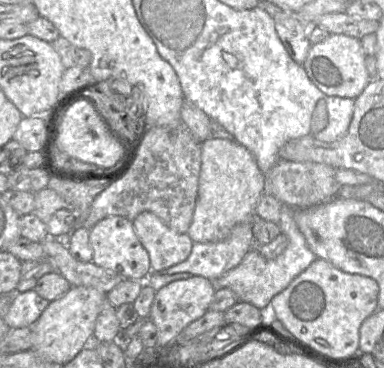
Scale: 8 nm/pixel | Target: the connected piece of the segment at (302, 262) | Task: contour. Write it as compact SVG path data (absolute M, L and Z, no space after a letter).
M281 209L278 225L281 233L287 237L288 245L278 257L266 259L256 249L251 249L238 266L226 272L216 281L212 281L214 286L231 289L236 294L238 302L247 302L259 309L264 308L275 295L286 289L293 279L317 259L317 256L309 249L296 222L287 220L287 209Z

